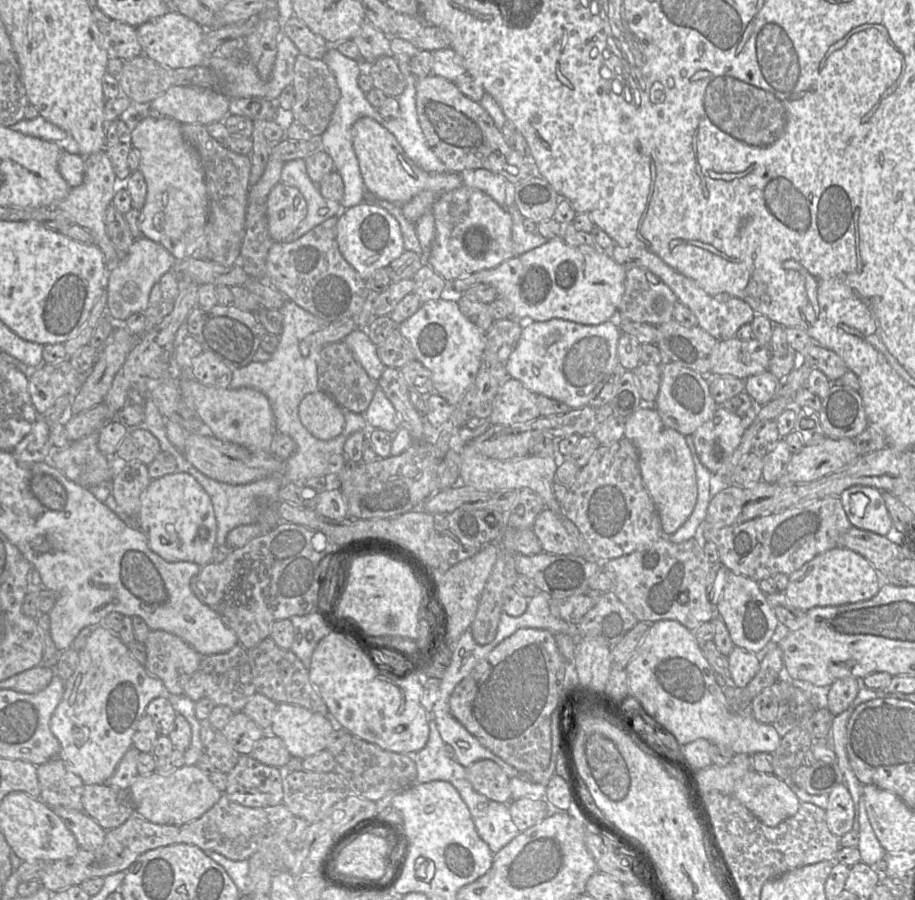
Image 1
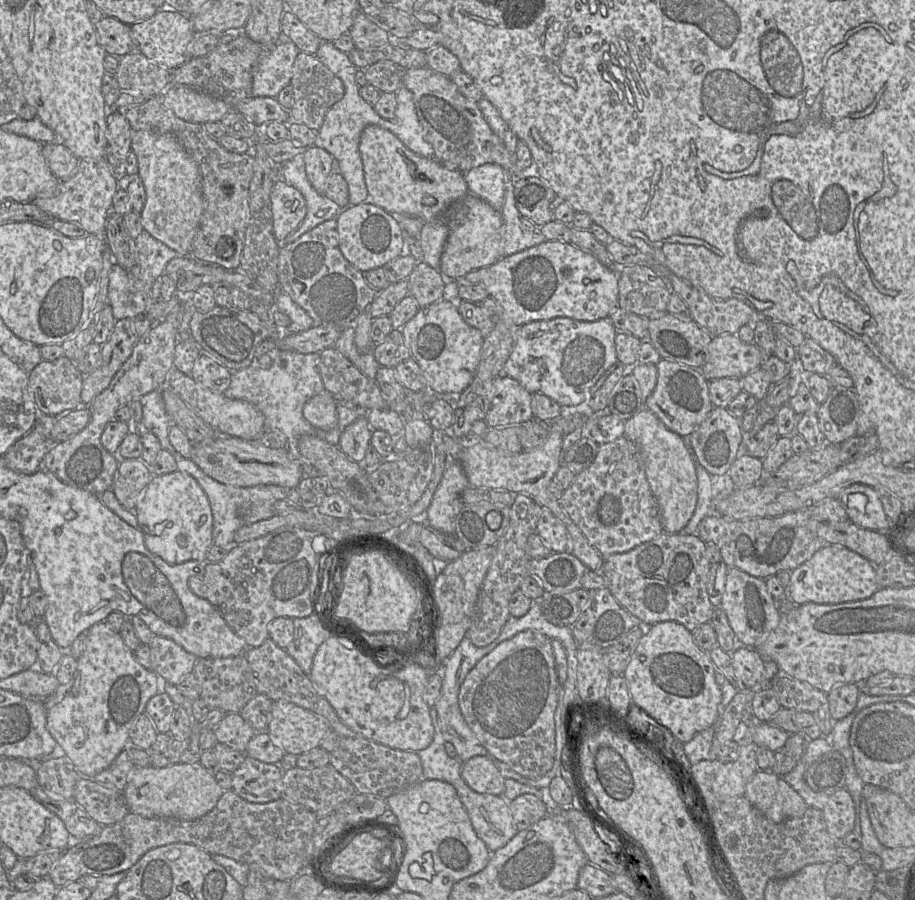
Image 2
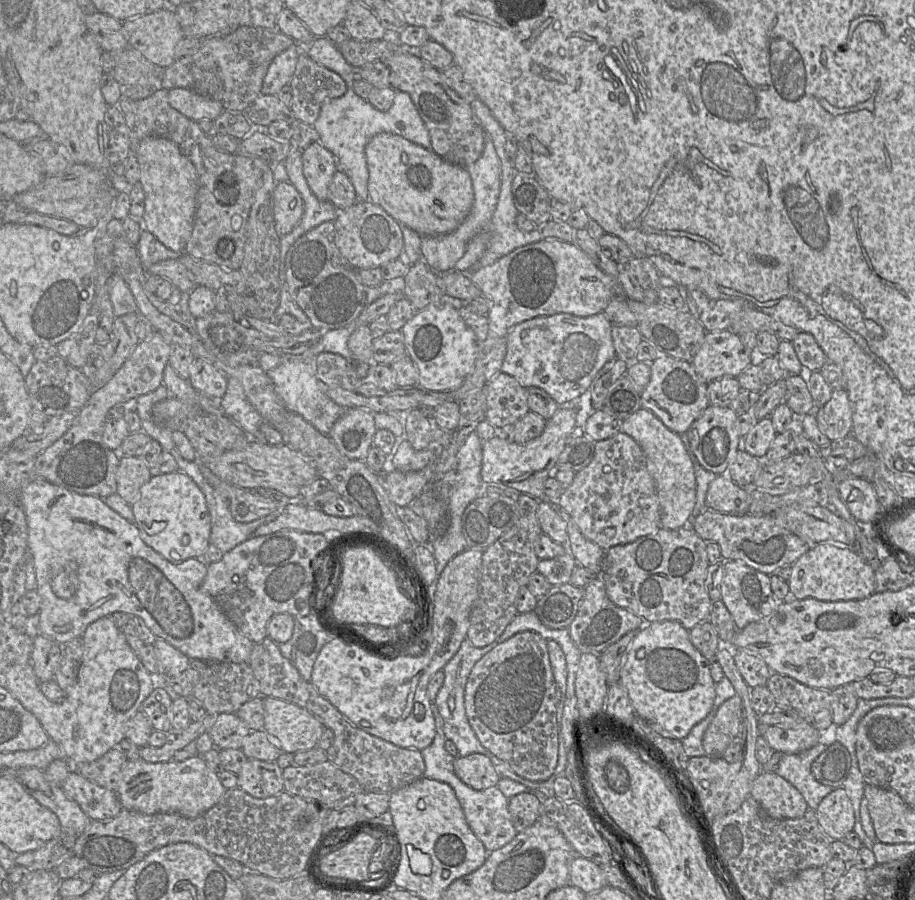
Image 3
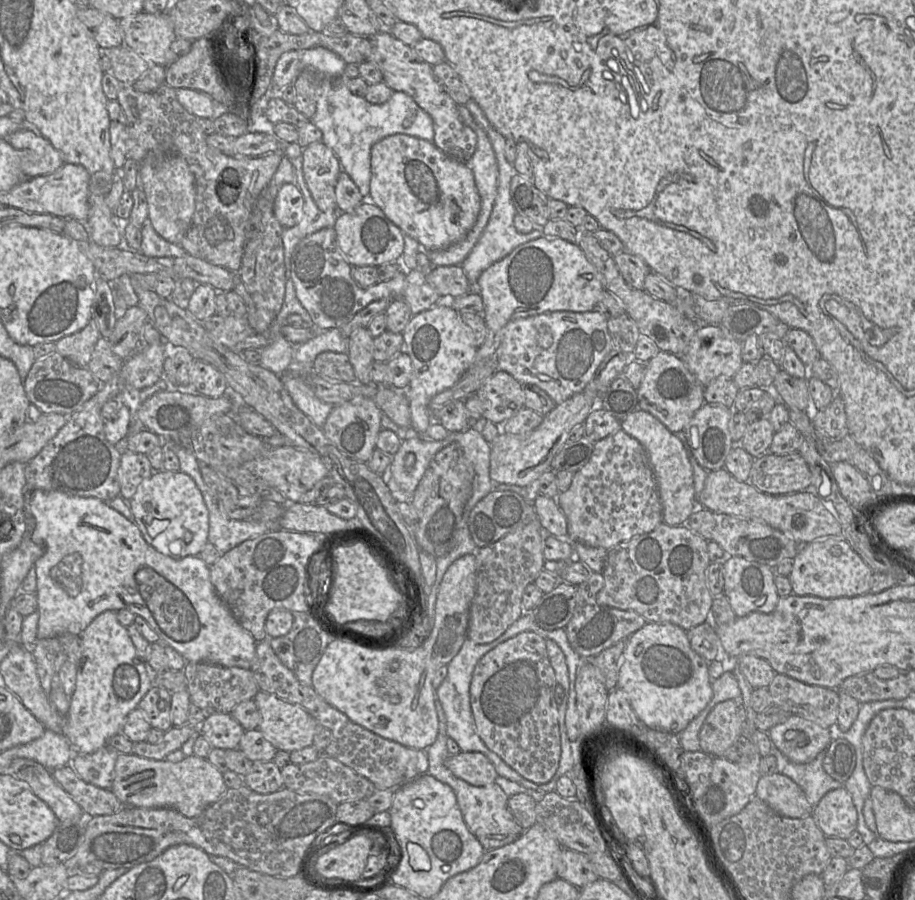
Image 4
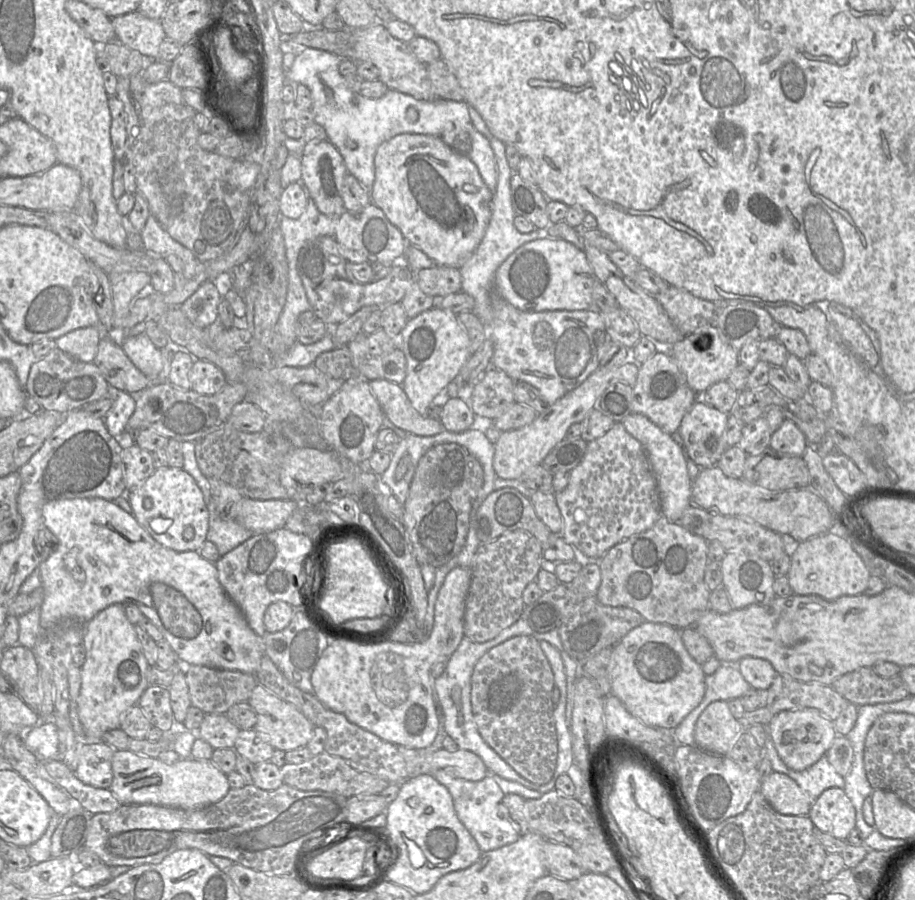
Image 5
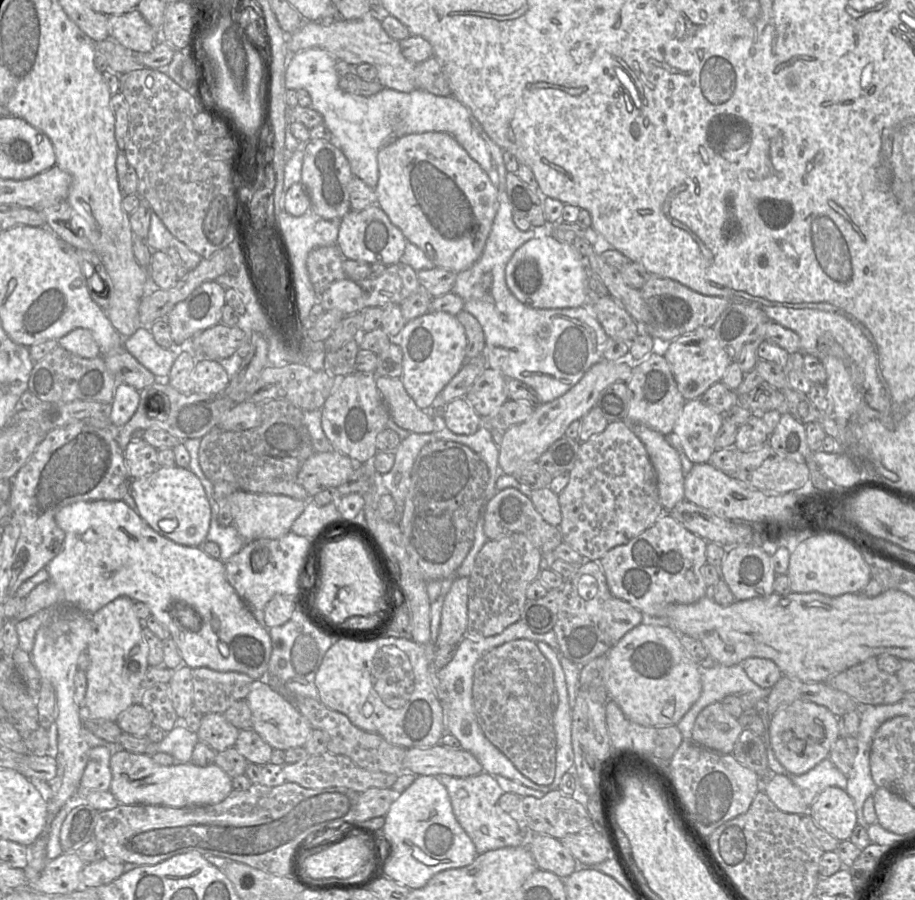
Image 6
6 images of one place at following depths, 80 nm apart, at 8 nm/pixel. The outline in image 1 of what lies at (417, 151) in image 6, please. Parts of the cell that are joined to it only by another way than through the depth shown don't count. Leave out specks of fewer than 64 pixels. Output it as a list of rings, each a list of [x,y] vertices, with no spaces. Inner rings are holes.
[[[372,118],[358,119],[351,128],[351,136],[367,194],[374,199],[403,205],[422,191],[440,196],[463,185],[460,173],[429,173],[418,167],[404,153],[393,134]]]

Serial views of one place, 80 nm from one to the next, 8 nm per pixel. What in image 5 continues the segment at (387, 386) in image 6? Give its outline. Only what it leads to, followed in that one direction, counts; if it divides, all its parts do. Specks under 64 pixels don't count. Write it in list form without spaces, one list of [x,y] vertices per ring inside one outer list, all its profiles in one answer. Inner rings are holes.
[[[379,378],[370,381],[370,387],[383,413],[398,428],[418,436],[434,436],[445,430],[441,421],[422,416],[412,406],[402,385]]]

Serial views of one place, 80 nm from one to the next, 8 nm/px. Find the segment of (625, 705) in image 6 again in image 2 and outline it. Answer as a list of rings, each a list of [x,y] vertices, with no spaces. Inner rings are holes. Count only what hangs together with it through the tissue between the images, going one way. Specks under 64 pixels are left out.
[[[664,621],[645,628],[623,677],[632,704],[666,727],[683,744],[711,727],[717,719],[722,692],[715,681],[713,663],[708,652],[695,643],[692,632],[676,621]]]

